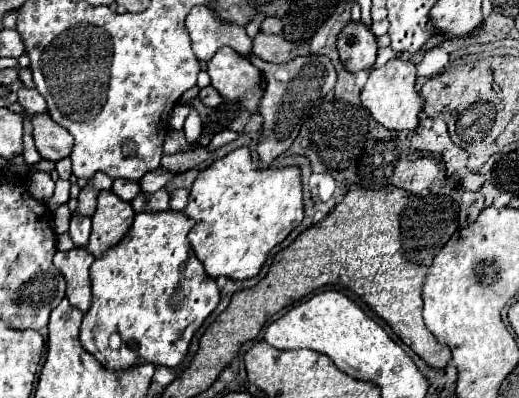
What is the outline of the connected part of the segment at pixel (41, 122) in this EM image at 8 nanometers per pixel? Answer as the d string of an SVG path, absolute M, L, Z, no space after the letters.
M47 112L31 116L31 124L33 124L33 138L35 138L37 152L45 160L57 162L69 156L73 138L71 134L67 134L67 130L63 130L57 122L53 122Z

